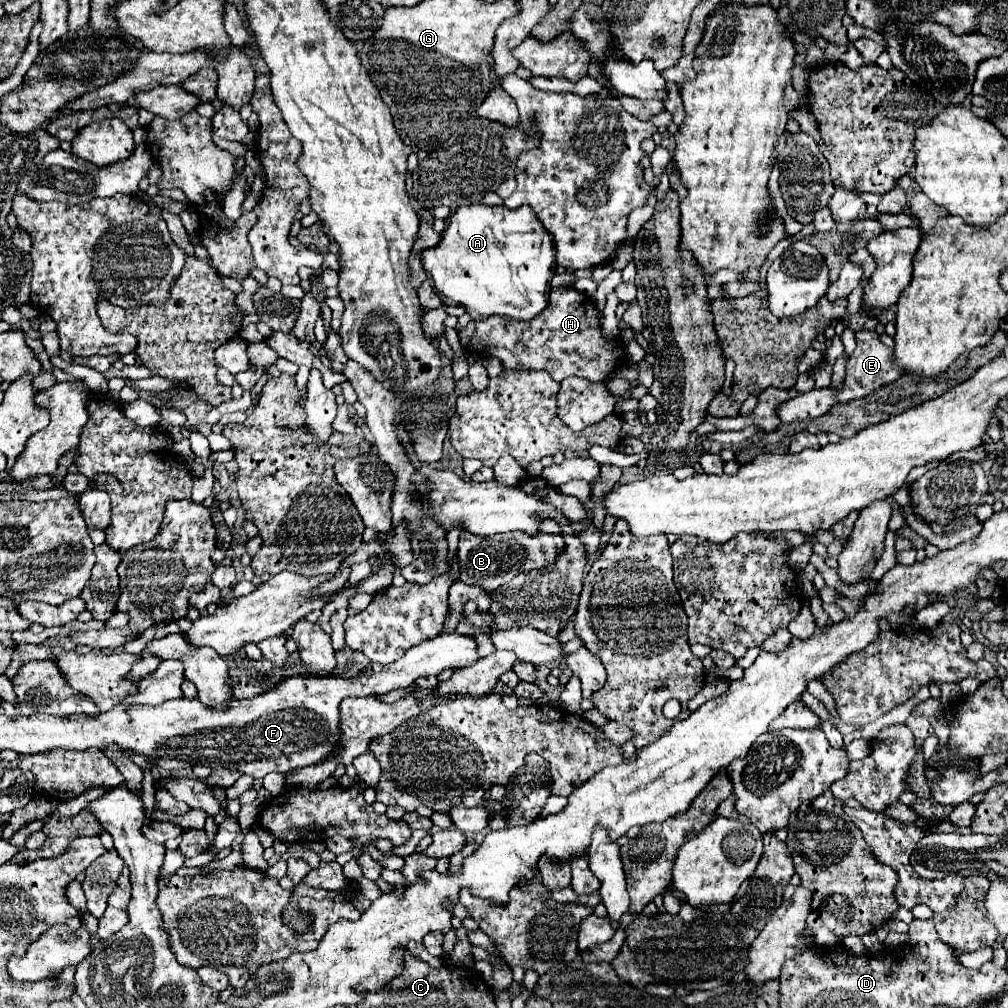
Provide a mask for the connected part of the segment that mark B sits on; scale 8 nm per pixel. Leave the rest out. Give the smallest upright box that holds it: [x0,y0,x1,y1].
[458,531,564,591]

